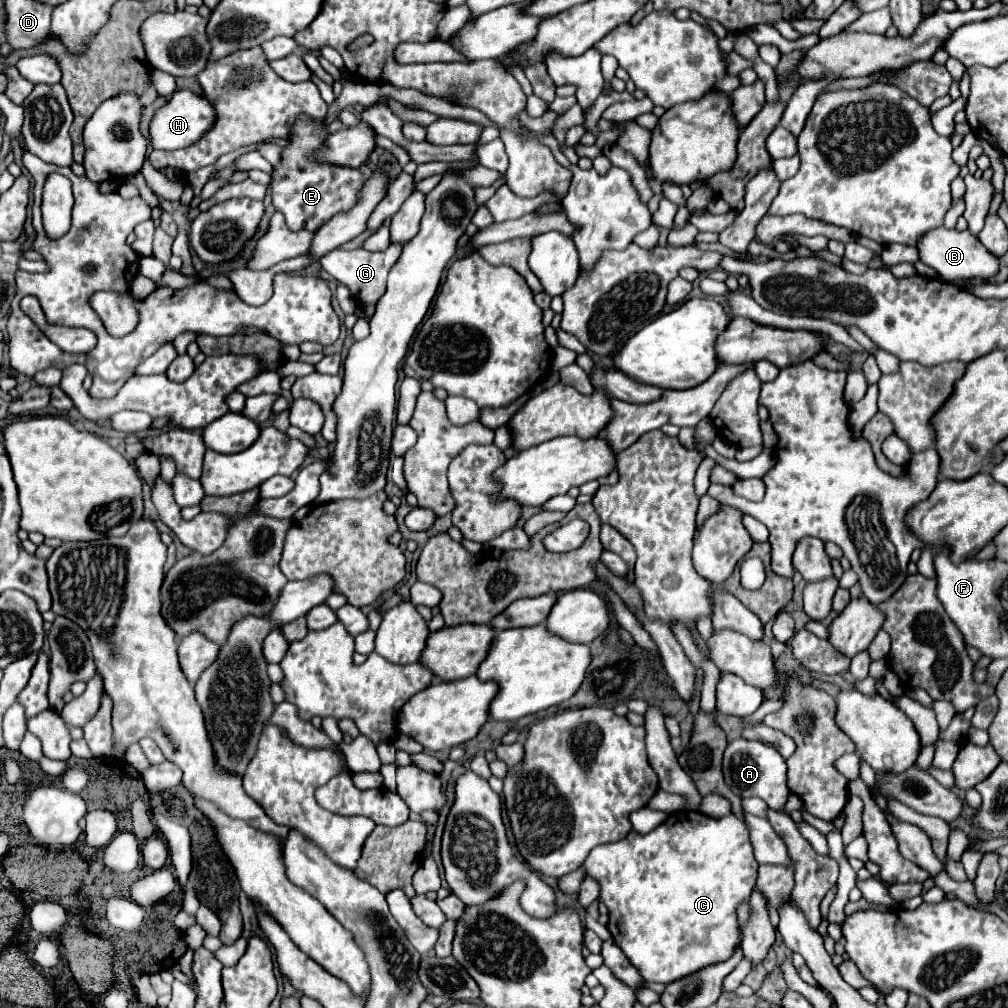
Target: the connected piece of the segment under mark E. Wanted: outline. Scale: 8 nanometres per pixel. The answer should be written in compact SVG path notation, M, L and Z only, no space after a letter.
M298 116L292 122L288 144L282 148L278 164L272 166L270 172L270 190L272 190L272 206L284 214L288 228L292 230L318 230L332 216L340 212L348 212L356 206L358 194L366 182L358 168L344 168L328 162L316 160L316 152L324 146L328 138L326 122L314 120L310 116Z

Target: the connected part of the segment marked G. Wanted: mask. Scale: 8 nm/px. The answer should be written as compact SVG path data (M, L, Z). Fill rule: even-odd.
M390 244L388 250L384 250L384 252L368 252L364 248L356 248L356 250L332 250L332 252L328 252L328 254L324 254L320 258L320 264L322 264L322 268L332 278L336 278L340 284L348 286L348 290L352 292L352 296L358 302L374 304L384 294L388 272L390 272L392 264L396 264L396 260L400 258L400 252L402 252L402 248L398 244Z

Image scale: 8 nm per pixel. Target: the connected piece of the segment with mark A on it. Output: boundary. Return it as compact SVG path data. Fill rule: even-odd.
M736 738L728 742L728 748L724 752L724 780L732 792L740 798L752 798L758 796L762 798L768 808L772 810L782 810L790 790L786 786L786 760L778 754L776 748L762 744L762 742L752 742L746 738Z

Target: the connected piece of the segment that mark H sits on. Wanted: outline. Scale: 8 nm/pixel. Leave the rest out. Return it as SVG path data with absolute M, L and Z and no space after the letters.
M178 90L172 94L168 104L154 114L154 120L150 124L152 146L156 150L158 148L178 150L178 148L192 146L196 140L200 140L200 136L204 136L204 132L208 132L208 128L212 128L214 122L216 122L216 110L212 108L212 102L208 98L194 94L190 90Z

